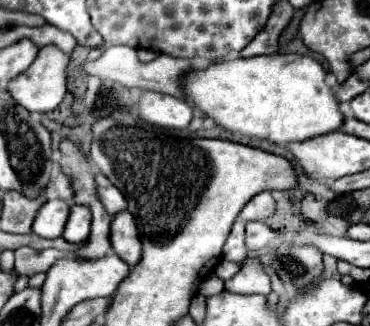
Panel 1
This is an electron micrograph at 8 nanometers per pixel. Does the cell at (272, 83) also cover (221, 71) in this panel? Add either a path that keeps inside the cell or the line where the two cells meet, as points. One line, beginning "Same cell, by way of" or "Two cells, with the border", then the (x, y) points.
Same cell, by way of (271, 84)

